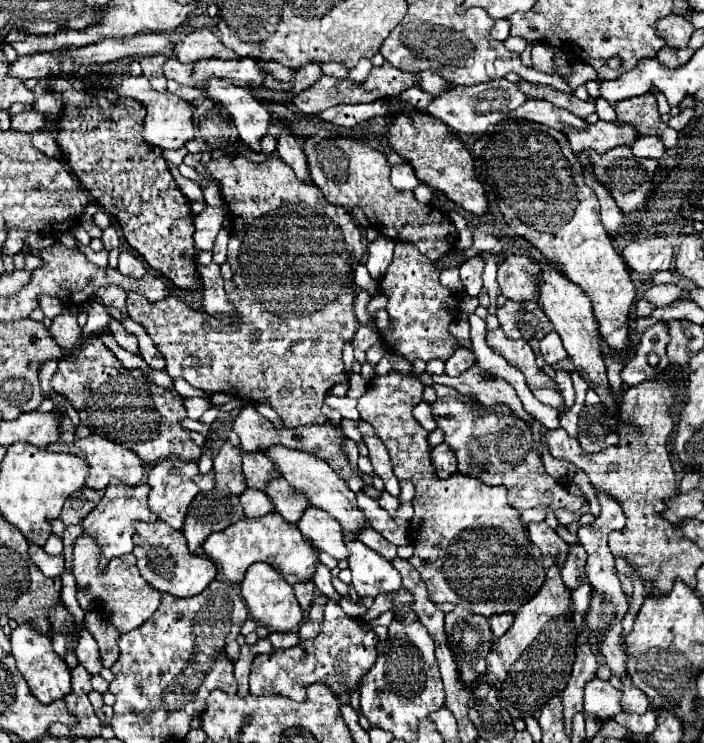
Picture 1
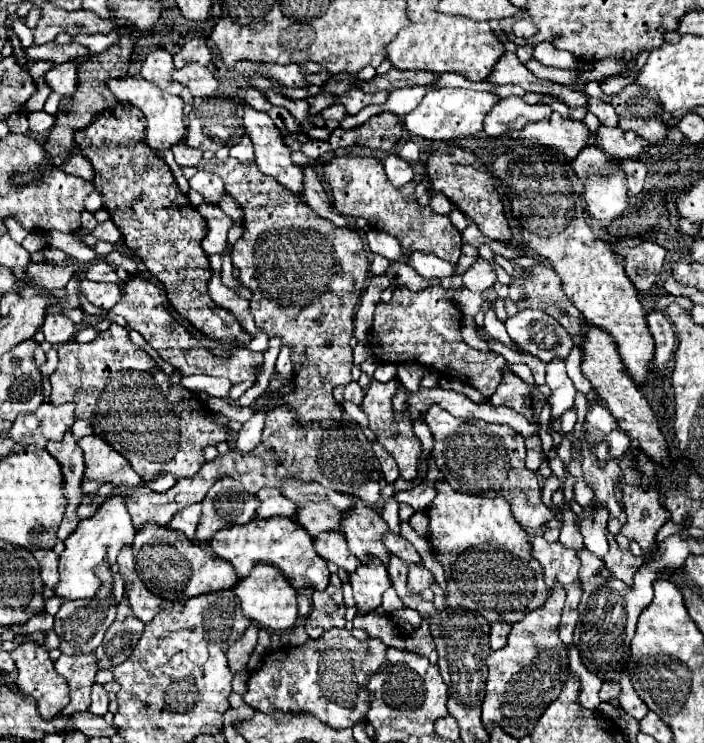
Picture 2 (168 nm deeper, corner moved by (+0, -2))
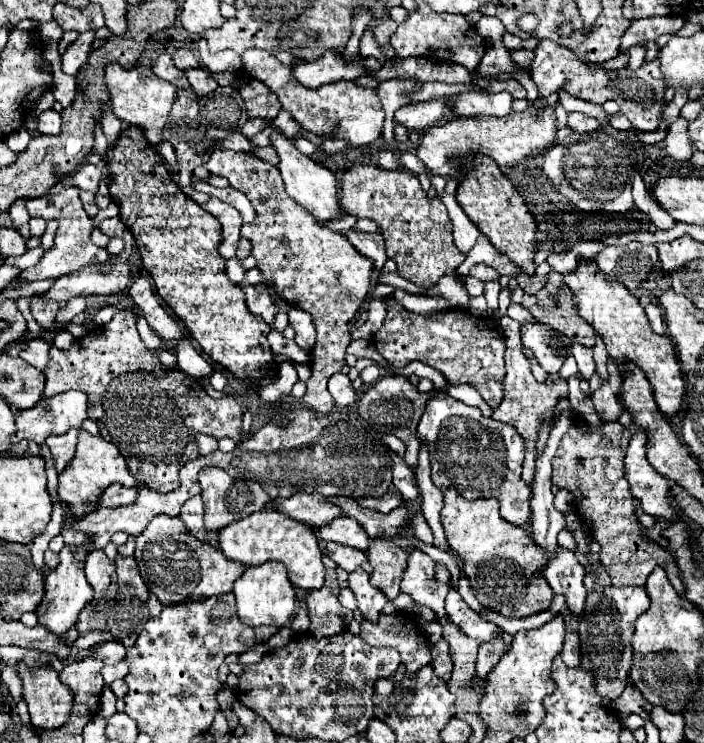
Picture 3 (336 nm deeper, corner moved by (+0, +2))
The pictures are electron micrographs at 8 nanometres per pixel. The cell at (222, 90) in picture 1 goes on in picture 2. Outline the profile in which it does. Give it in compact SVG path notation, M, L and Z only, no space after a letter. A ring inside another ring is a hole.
M244 104L244 122L246 134L254 144L254 156L260 172L274 176L276 180L286 184L290 192L300 196L304 176L302 168L292 164L290 150L282 142L282 134L274 126L272 118L266 112L258 112L250 104Z

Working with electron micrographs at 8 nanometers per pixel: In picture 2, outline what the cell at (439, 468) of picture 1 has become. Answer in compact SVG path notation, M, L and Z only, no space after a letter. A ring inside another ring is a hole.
M430 464L427 476L420 484L416 484L412 490L396 492L394 498L396 498L398 502L410 504L416 512L420 512L420 510L424 510L424 508L434 500L434 496L437 494L435 488L435 482L437 480L444 480L444 476L442 476L442 472L438 470L436 464Z

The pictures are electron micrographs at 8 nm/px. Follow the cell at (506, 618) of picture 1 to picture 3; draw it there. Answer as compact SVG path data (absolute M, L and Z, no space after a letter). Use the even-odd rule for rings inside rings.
M494 640L494 642L484 642L480 652L478 652L478 662L476 662L476 676L480 680L486 680L488 672L494 668L496 660L500 660L500 656L506 652L506 646L502 640Z

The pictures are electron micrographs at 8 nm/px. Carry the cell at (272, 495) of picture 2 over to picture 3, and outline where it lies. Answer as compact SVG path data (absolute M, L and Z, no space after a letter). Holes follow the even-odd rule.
M298 492L292 498L276 498L274 504L276 504L276 510L280 510L282 514L294 520L306 522L314 528L320 528L344 516L342 508L332 504L326 496L316 496L316 494L306 494L306 492Z

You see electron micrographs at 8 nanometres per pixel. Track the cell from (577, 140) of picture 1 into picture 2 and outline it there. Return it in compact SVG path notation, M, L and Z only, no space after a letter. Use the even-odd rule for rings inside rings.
M554 112L548 120L528 124L524 130L512 132L508 136L518 138L522 142L534 142L540 146L556 148L562 154L566 154L570 160L578 156L582 148L594 144L594 136L584 122L566 120L558 112Z

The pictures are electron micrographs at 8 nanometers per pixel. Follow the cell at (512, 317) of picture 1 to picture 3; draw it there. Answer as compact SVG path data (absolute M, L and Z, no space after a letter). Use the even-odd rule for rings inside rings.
M522 324L522 340L548 374L556 374L562 368L572 348L566 336L560 334L558 338L558 332L546 324Z

